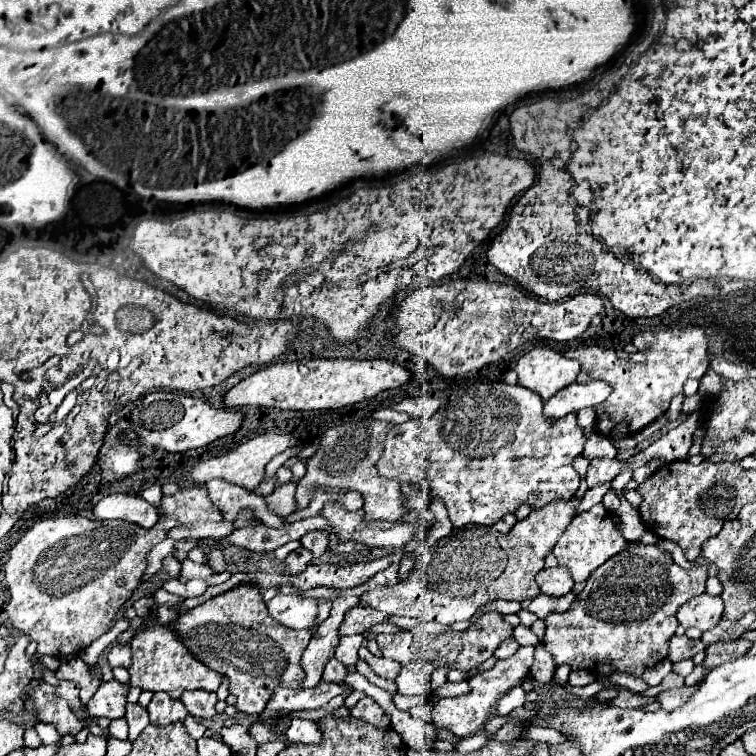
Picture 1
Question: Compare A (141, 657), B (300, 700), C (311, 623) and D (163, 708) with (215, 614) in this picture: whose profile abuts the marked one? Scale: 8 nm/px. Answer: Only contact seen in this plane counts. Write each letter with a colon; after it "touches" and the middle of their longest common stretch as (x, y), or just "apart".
A: touches (192, 654)
B: touches (272, 693)
C: touches (282, 624)
D: apart

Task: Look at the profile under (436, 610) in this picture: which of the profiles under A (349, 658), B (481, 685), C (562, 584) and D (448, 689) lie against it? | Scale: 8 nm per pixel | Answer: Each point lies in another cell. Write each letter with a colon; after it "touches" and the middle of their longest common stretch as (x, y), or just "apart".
A: touches (351, 635)
B: apart
C: touches (536, 581)
D: apart

